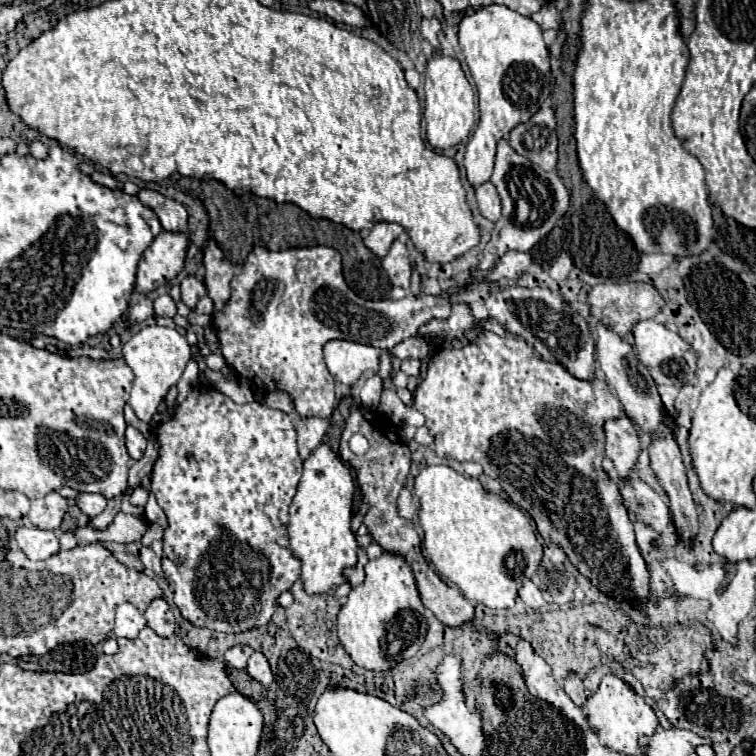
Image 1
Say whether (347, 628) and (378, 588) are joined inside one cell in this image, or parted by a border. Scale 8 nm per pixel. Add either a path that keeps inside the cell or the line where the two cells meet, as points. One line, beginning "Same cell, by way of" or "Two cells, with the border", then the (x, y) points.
Same cell, by way of (370, 611)

